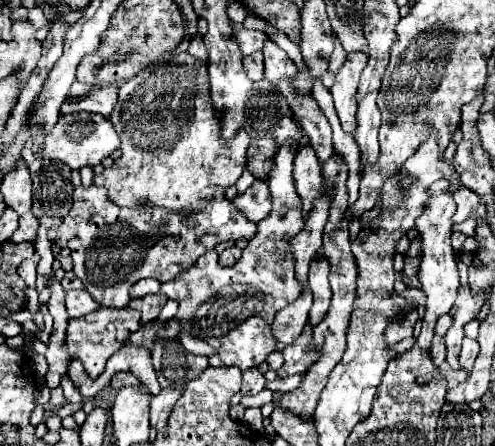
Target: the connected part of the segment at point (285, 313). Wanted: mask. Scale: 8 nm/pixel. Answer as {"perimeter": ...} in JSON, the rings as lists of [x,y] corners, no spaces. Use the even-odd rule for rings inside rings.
{"perimeter":[[[309,287],[299,295],[299,299],[295,303],[291,303],[289,307],[277,311],[275,321],[271,325],[273,335],[277,341],[291,345],[303,331],[303,327],[307,325],[309,319],[309,307],[311,307],[311,291]]]}

